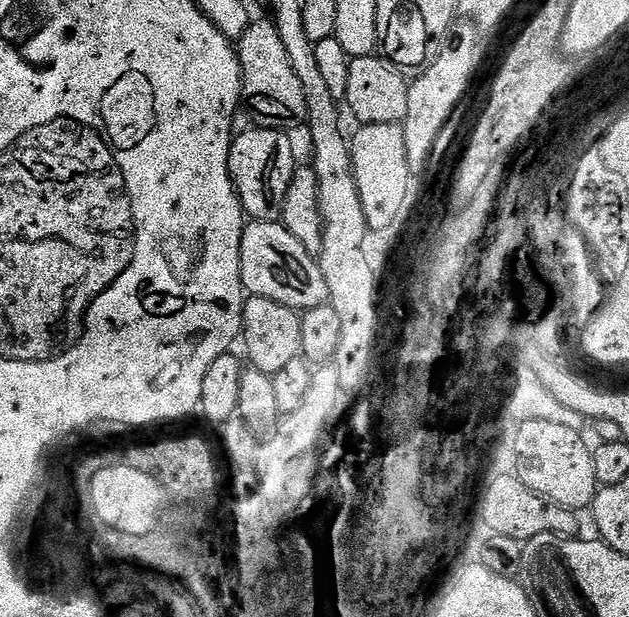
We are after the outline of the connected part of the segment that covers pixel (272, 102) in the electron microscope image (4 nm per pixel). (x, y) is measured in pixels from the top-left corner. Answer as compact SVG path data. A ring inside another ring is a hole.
M251 20L250 26L237 38L236 52L242 68L242 101L253 124L264 129L283 131L294 131L297 125L305 126L304 87L300 87L300 79L296 79L292 63L288 63L288 51L284 51L284 43L280 43L273 20Z

